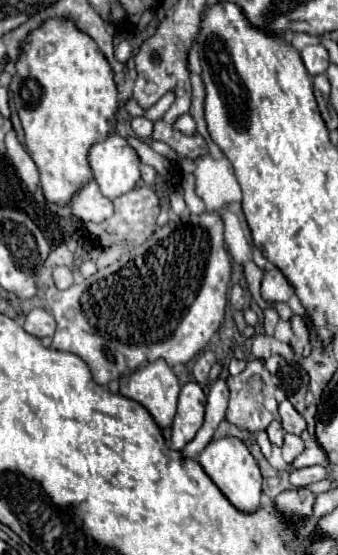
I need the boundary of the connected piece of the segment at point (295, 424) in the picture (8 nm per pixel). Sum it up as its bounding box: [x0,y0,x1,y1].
[278,400,306,434]

